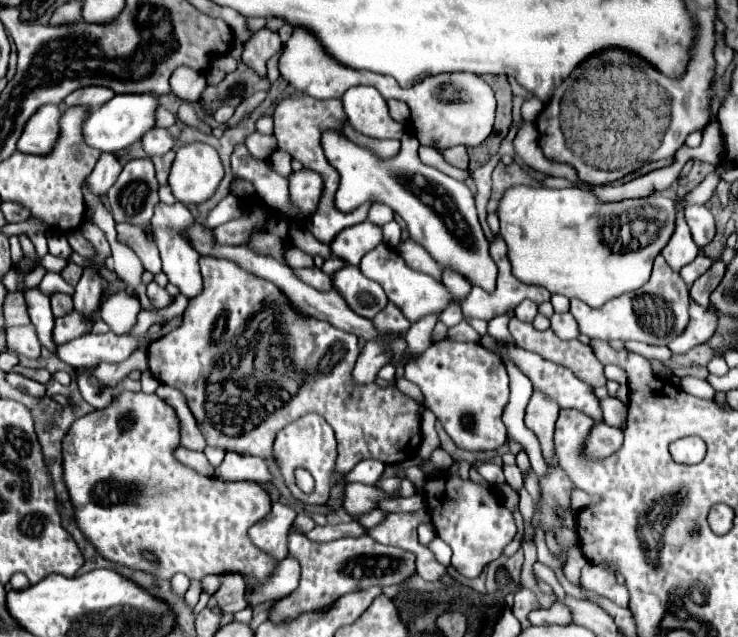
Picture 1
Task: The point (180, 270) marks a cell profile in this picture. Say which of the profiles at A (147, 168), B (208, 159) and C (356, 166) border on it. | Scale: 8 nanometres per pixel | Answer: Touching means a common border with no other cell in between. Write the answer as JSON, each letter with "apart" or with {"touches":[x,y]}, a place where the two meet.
{"A":{"touches":[153,211]},"B":{"touches":[181,203]},"C":"apart"}

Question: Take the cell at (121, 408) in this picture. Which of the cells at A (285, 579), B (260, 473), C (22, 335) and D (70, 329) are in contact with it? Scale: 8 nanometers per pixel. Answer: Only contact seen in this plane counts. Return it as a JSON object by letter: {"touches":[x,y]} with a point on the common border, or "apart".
{"A":{"touches":[267,579]},"B":{"touches":[235,480]},"C":"apart","D":"apart"}

